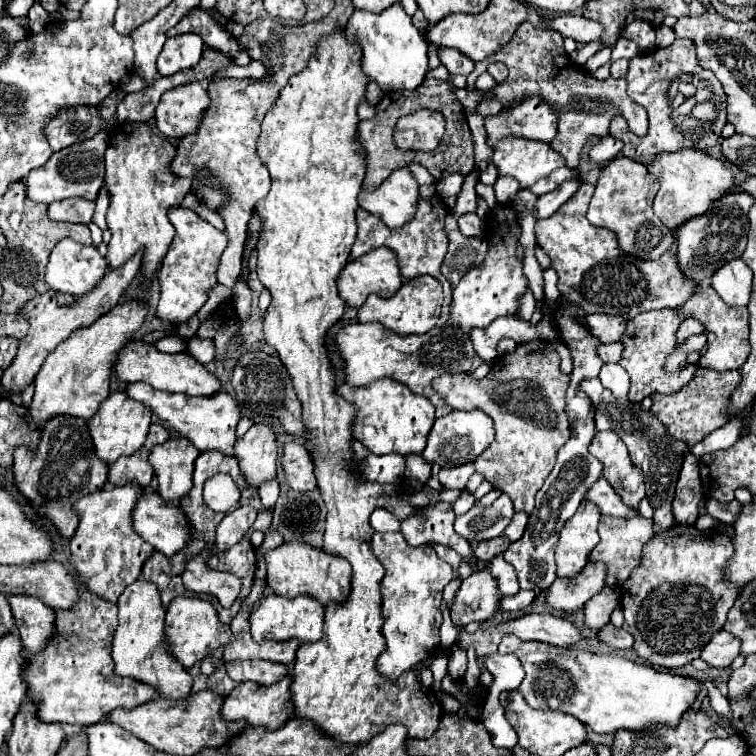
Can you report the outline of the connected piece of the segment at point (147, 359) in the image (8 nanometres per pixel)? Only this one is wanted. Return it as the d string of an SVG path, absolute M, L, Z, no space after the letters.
M137 339L131 341L131 345L119 353L115 373L125 383L145 381L155 389L163 389L169 393L183 393L189 397L211 397L221 391L221 381L213 373L209 373L199 361L195 361L191 355L161 353L153 345L145 345L143 341L137 341Z

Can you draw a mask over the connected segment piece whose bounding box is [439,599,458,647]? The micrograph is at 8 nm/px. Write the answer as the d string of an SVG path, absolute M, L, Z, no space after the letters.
M441 601L441 612L443 615L443 623L439 629L442 647L450 647L458 638L458 630L452 622L450 612L445 605L445 601Z

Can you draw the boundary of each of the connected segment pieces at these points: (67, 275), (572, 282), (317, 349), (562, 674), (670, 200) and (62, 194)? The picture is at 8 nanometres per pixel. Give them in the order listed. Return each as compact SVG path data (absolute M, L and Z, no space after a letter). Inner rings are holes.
M63 239L51 251L45 279L53 291L79 297L101 281L107 267L109 265L97 247Z
M583 183L557 213L549 219L539 219L535 225L537 243L551 257L559 275L559 291L569 303L579 305L585 313L635 317L651 309L681 307L699 291L699 283L689 281L679 269L675 251L667 251L655 261L645 261L621 251L613 231L593 227L585 217L591 195L593 185Z
M337 27L333 33L321 37L317 41L317 51L309 57L307 67L293 75L289 83L283 87L277 105L265 115L261 125L261 135L257 141L257 155L261 163L269 169L271 189L265 199L261 199L255 209L263 219L261 243L257 245L257 275L259 281L271 291L273 301L265 313L265 341L271 345L285 369L291 375L291 385L303 405L303 425L309 433L305 441L305 449L311 455L313 471L319 483L321 497L327 505L325 519L325 541L323 549L333 555L345 557L353 567L351 591L345 601L329 603L325 607L325 625L323 637L315 643L303 643L297 649L297 659L291 671L293 683L293 705L295 717L307 717L317 723L327 735L343 743L367 743L377 733L385 731L387 725L401 723L409 729L409 737L427 739L439 725L441 719L441 703L431 689L423 685L415 669L407 669L401 673L397 681L383 677L377 671L377 657L385 651L385 637L381 633L383 613L381 613L381 579L385 575L383 565L371 551L373 527L369 517L375 509L387 509L399 521L415 515L421 507L411 505L401 499L405 495L405 479L393 485L381 485L375 481L363 481L359 471L353 465L353 421L357 417L357 409L337 395L335 387L335 371L331 367L331 359L325 347L327 331L343 317L345 301L339 299L337 293L337 275L349 261L351 247L357 235L355 211L357 211L357 195L361 191L361 183L365 179L365 149L357 141L357 107L365 101L365 89L369 85L369 77L361 69L361 47L353 41L347 41L345 29Z
M503 637L499 643L499 653L515 653L523 667L525 667L525 679L519 687L523 697L533 709L541 711L561 711L577 717L583 725L591 727L595 733L615 733L617 729L645 729L645 725L677 725L681 715L693 705L699 685L695 679L681 677L677 673L661 673L647 665L637 665L625 657L619 655L597 655L583 649L571 649L571 647L553 647L549 643L541 641L521 641L519 637Z
M681 149L675 153L659 153L657 161L653 165L647 165L647 169L661 183L659 193L653 201L653 211L671 233L675 233L685 221L707 213L713 201L733 193L737 187L735 177L725 167L725 163L699 149Z
M97 133L97 137L93 139L85 139L77 145L71 145L69 149L61 149L53 153L53 159L49 159L45 167L35 169L25 179L27 197L45 205L71 197L83 197L95 201L99 189L103 187L103 177L105 177L105 163L103 163L105 149L107 149L107 133Z

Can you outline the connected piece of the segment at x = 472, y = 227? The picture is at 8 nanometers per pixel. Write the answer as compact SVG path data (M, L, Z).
M467 213L467 215L461 215L459 217L459 231L467 237L481 237L483 231L481 231L481 223L483 219L479 219L475 213Z

